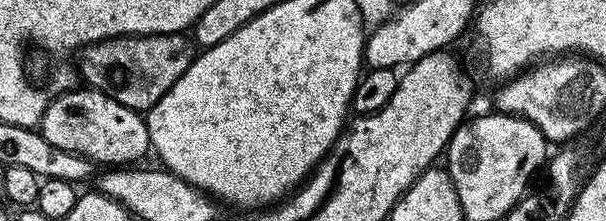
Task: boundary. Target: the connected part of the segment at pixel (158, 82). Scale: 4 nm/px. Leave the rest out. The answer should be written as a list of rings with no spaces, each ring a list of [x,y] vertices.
[[[143,34],[118,41],[104,38],[82,47],[77,55],[76,70],[89,89],[99,90],[133,110],[149,112],[166,95],[168,84],[194,63],[195,55],[189,54],[190,46],[191,39],[182,34]]]

